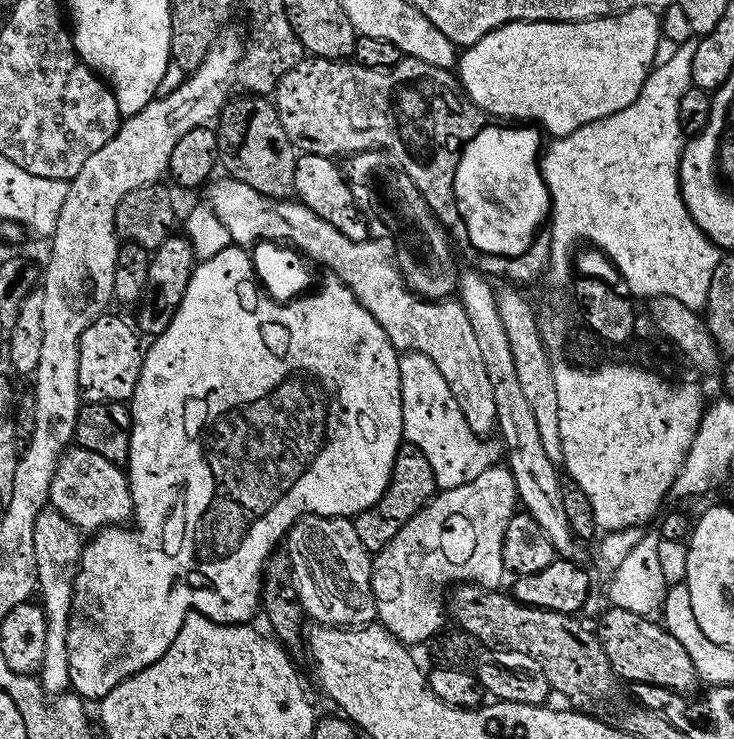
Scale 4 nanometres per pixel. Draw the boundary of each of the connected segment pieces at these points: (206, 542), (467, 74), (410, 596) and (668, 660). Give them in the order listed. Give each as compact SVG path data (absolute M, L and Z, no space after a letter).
M230 246L226 250L214 254L214 258L200 260L197 263L196 267L192 270L190 282L186 286L186 294L182 294L182 302L178 306L178 310L174 314L170 326L166 326L166 330L162 335L155 337L151 343L152 345L147 345L144 361L142 362L142 370L138 374L138 386L134 390L130 401L132 433L130 434L130 450L128 451L128 462L126 465L126 475L128 477L128 485L130 486L130 494L132 495L132 520L135 523L140 523L140 528L128 528L132 526L109 526L101 528L99 532L95 533L89 539L92 541L89 544L87 541L83 545L76 573L76 583L72 586L72 613L68 619L68 637L66 638L66 650L70 658L70 688L73 693L76 693L88 702L91 702L91 700L93 702L103 700L106 694L110 694L110 690L114 690L114 686L118 686L136 672L141 672L146 666L158 662L158 658L162 658L162 654L166 654L166 650L170 650L170 642L174 642L174 638L178 638L178 630L191 612L200 612L206 618L210 618L219 624L248 624L251 621L251 616L255 612L257 615L260 608L260 586L264 582L264 563L267 562L273 552L277 551L279 544L276 543L279 540L281 543L287 537L288 531L291 530L296 520L300 520L309 513L318 516L352 518L355 517L356 513L369 508L371 504L376 504L378 498L382 498L382 494L392 480L392 467L396 461L396 455L400 453L400 446L404 440L404 427L402 426L402 386L400 385L400 371L398 370L398 362L400 361L398 350L390 342L386 330L382 330L382 326L378 326L374 314L370 314L370 310L366 310L366 306L362 306L358 302L355 294L342 281L339 281L337 284L331 284L328 292L324 292L324 296L316 296L316 300L308 300L304 296L304 304L295 304L292 301L292 308L276 308L276 304L268 304L268 300L264 300L264 296L260 296L260 292L256 292L256 284L252 284L251 255L239 246Z
M631 8L614 16L597 16L594 20L519 20L513 24L504 24L478 42L467 45L458 56L458 79L464 93L482 110L517 122L535 122L545 133L548 131L552 138L569 136L571 132L590 122L598 122L598 118L606 118L618 110L626 110L626 106L630 106L630 102L638 98L648 73L653 69L654 52L661 37L661 17L654 8Z
M500 462L493 463L491 468L482 470L478 478L462 486L437 491L423 508L416 511L414 518L410 518L394 538L390 538L388 545L371 557L375 619L394 639L406 646L431 641L445 627L446 593L449 589L462 584L474 584L485 590L501 587L500 579L506 576L502 562L502 534L506 534L506 522L510 522L517 511L514 474L510 474L510 470Z
M613 606L606 607L600 616L600 625L595 625L594 631L606 658L610 658L610 666L615 670L621 681L632 680L633 685L653 684L666 686L675 692L687 693L688 688L698 684L694 670L694 662L690 662L690 654L682 647L682 642L670 634L663 623L654 622L648 616L639 616Z

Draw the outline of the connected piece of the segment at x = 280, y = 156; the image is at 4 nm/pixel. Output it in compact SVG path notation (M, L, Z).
M243 95L225 104L216 122L219 165L231 179L246 182L251 189L272 199L289 199L293 194L297 149L278 118L275 103L263 95Z

